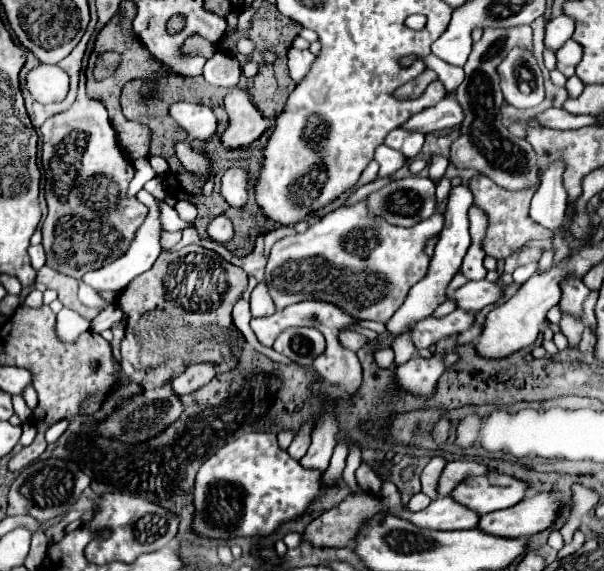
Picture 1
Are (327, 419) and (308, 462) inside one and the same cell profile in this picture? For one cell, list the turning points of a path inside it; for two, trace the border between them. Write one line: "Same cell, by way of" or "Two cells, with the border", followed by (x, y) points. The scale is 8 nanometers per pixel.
Same cell, by way of (324, 451)

